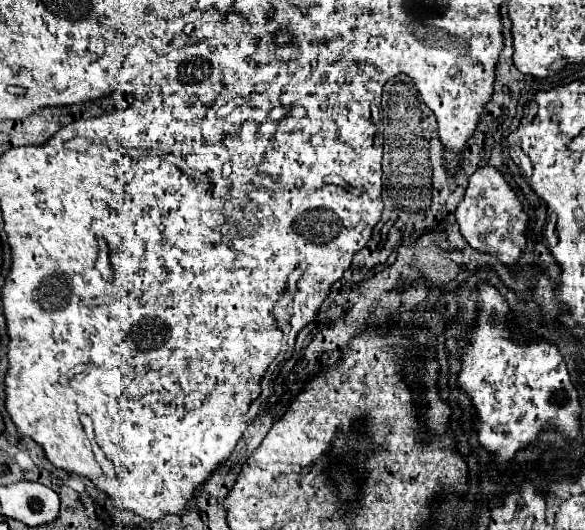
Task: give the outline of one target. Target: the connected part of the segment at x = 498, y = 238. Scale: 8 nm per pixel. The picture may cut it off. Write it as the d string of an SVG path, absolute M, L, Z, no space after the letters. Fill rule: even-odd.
M481 167L471 175L465 199L459 203L455 217L461 227L461 235L473 249L495 255L509 271L515 271L519 255L527 243L525 231L529 225L529 215L523 211L515 189L495 167Z

